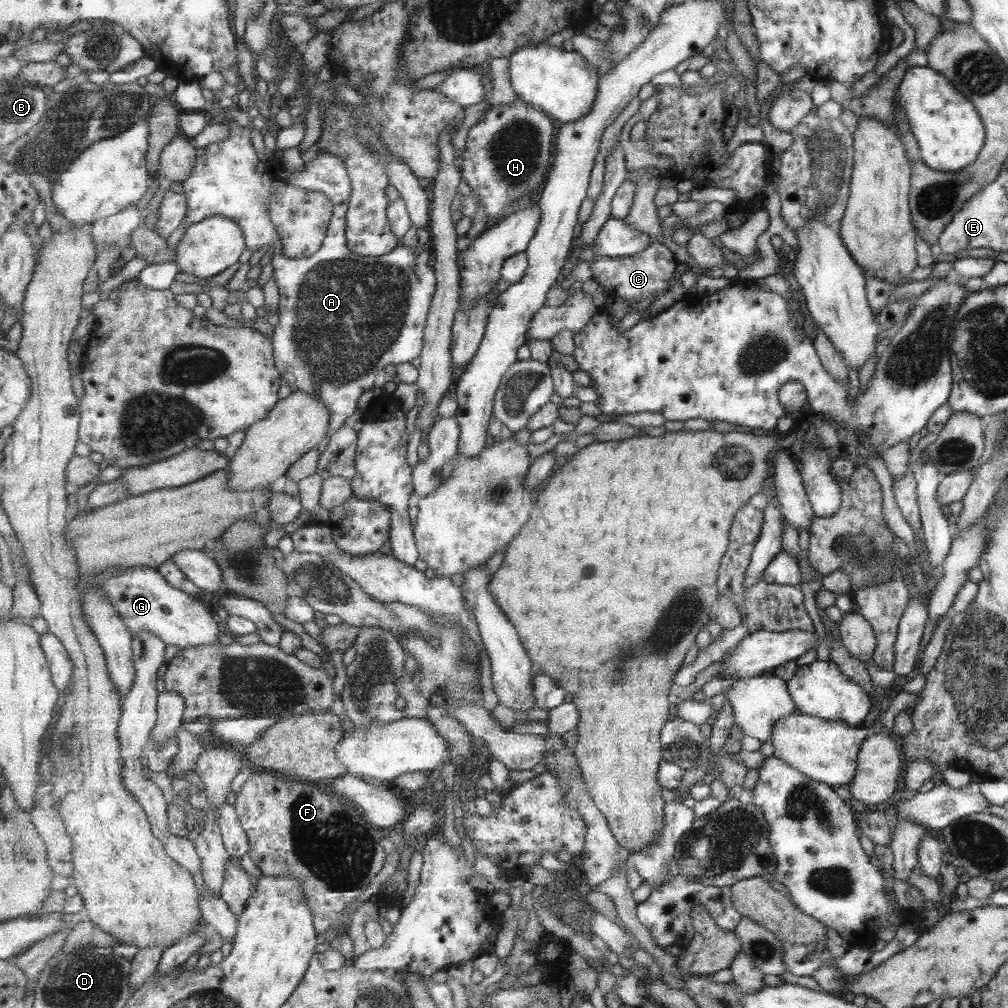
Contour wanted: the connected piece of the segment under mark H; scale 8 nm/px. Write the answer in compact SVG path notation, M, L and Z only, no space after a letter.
M518 98L512 103L493 106L486 113L483 120L475 124L468 133L465 149L461 153L462 176L468 186L479 196L480 204L485 207L488 221L485 230L499 224L509 213L508 206L515 199L521 198L524 194L535 189L543 188L548 178L548 172L553 164L555 155L556 136L558 124L543 109L531 105L528 101Z

